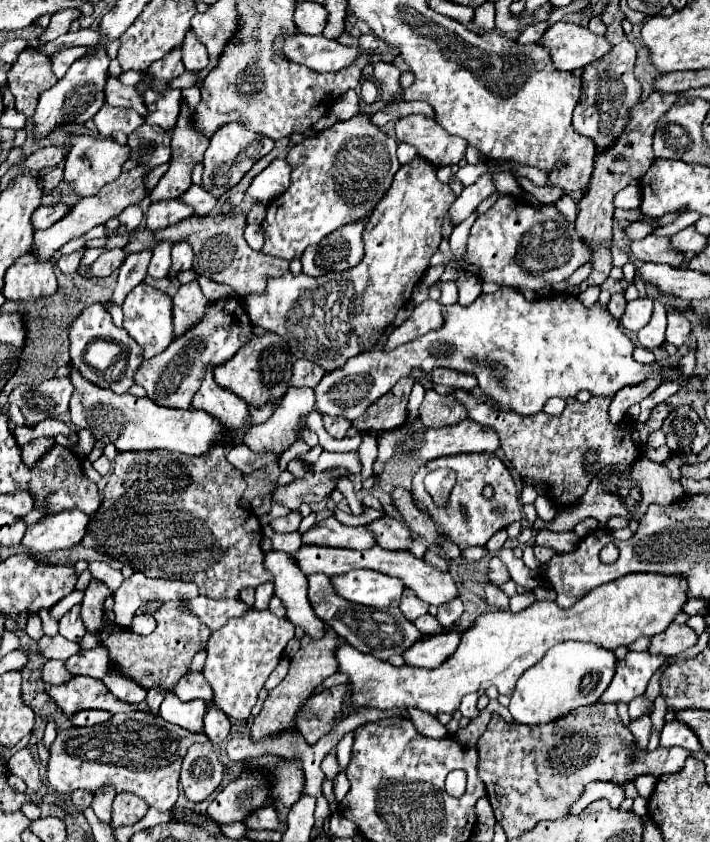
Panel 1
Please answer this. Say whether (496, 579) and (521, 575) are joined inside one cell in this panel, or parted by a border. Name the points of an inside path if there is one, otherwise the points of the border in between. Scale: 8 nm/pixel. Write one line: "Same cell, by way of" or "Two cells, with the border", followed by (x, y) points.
Two cells, with the border (497, 556), (502, 560), (502, 563), (504, 563), (504, 565), (507, 567), (508, 573), (510, 574), (510, 580)

